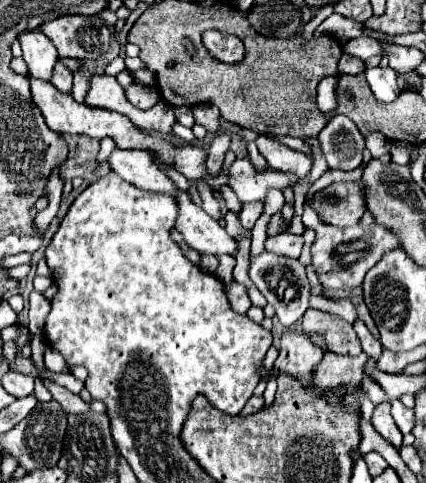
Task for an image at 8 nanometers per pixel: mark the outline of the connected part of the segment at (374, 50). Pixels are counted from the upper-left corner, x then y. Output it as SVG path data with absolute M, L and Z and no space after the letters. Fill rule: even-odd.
M368 37L348 41L348 43L344 45L344 51L346 51L346 53L350 53L350 55L360 57L362 61L366 61L366 59L368 59L368 57L372 57L372 55L382 55L380 47L376 47L376 43L372 43L372 39L368 39Z

